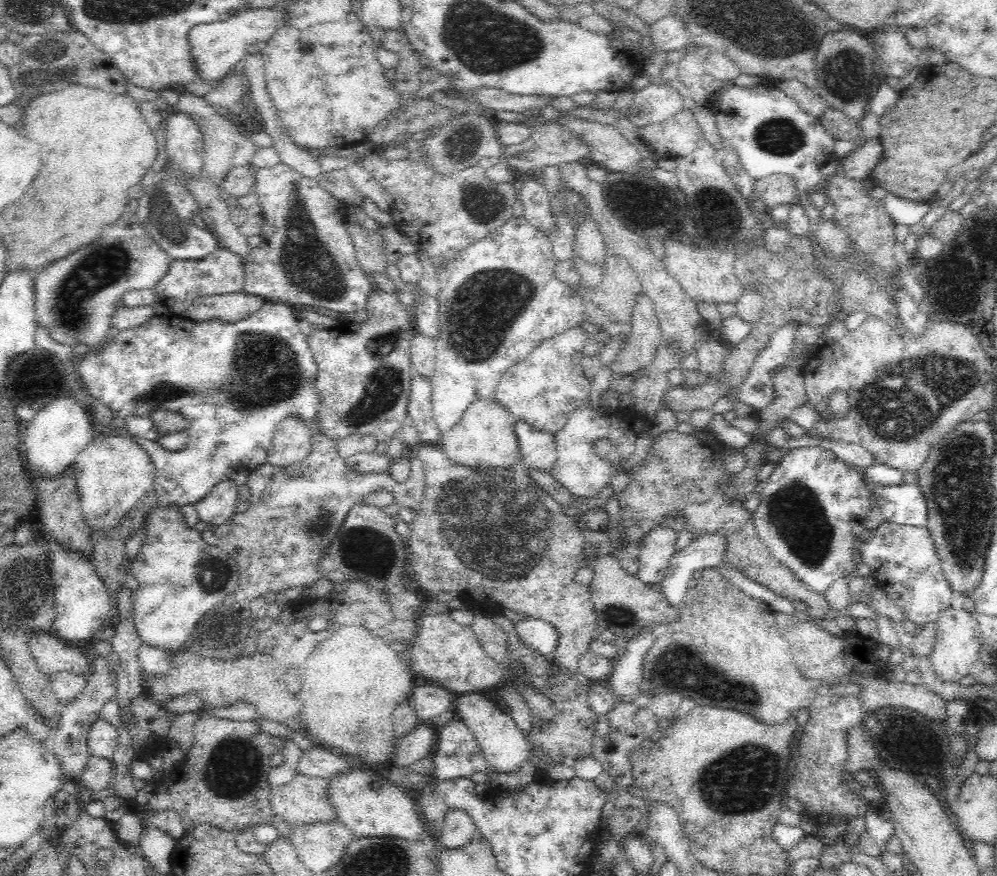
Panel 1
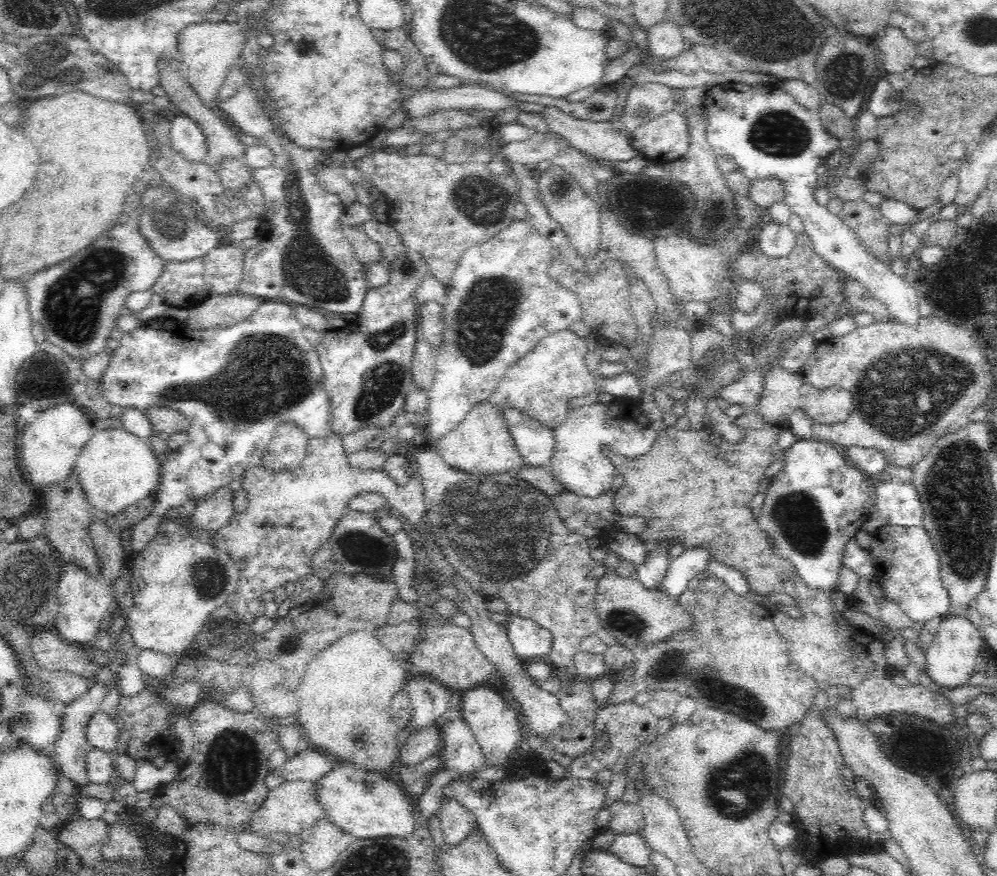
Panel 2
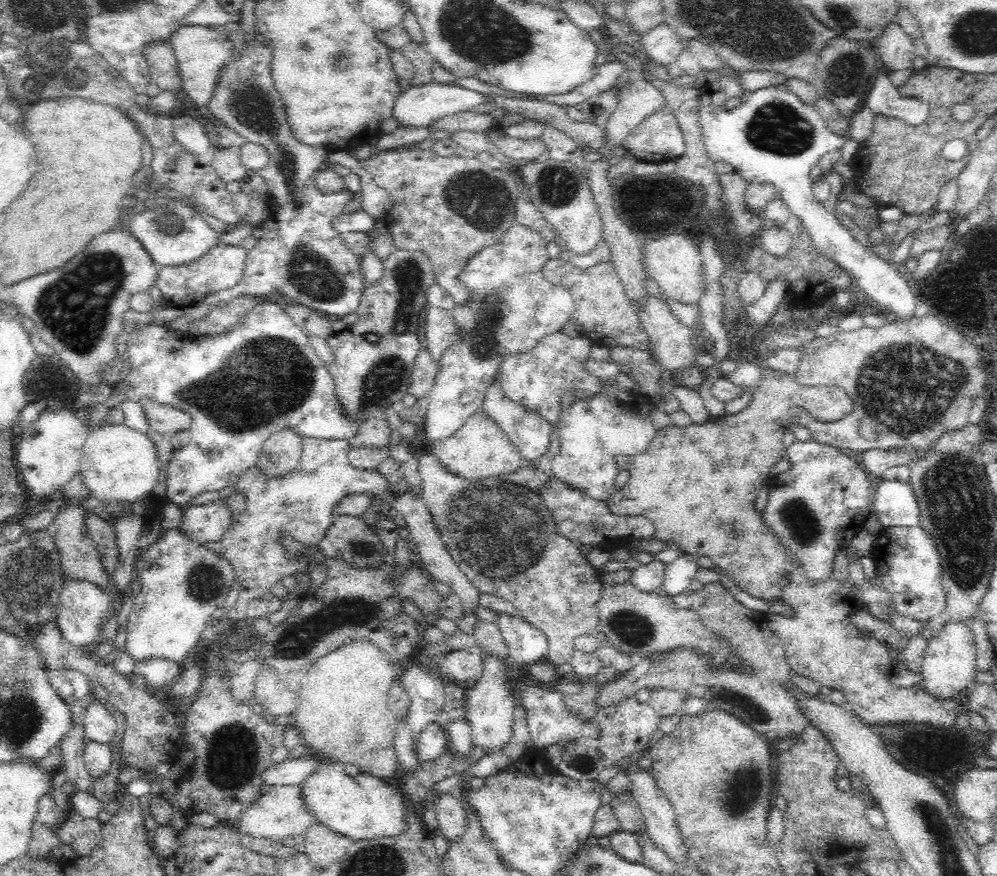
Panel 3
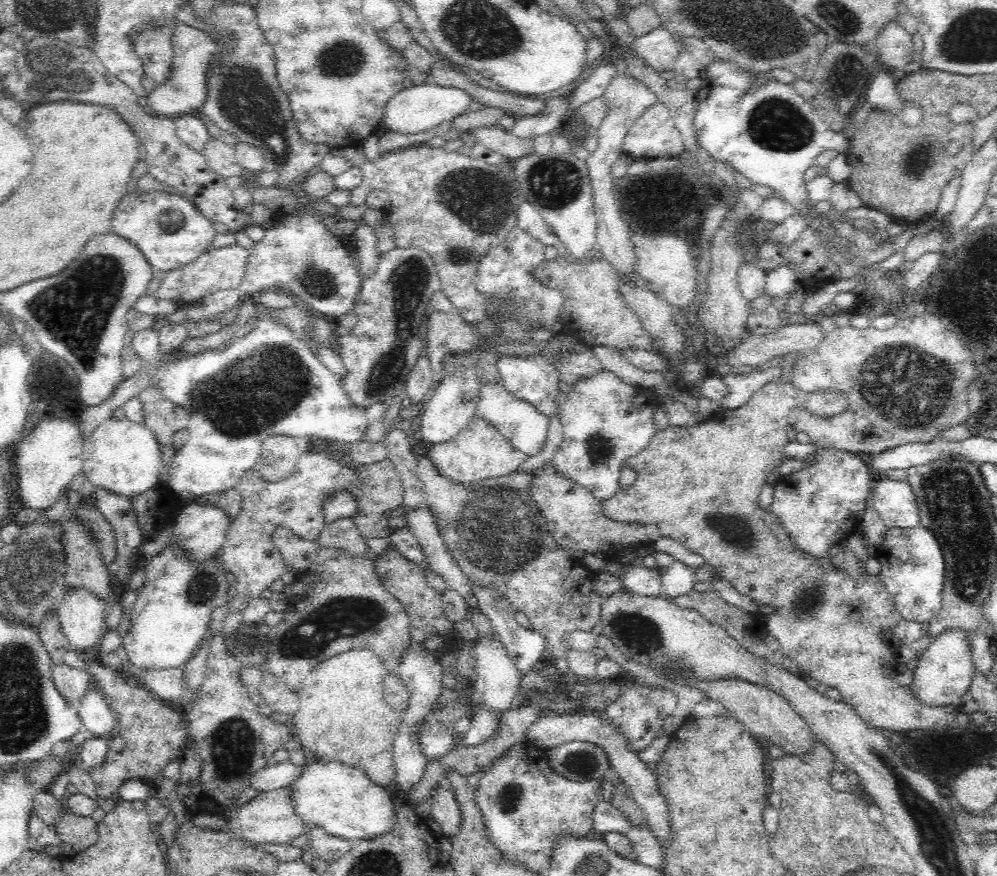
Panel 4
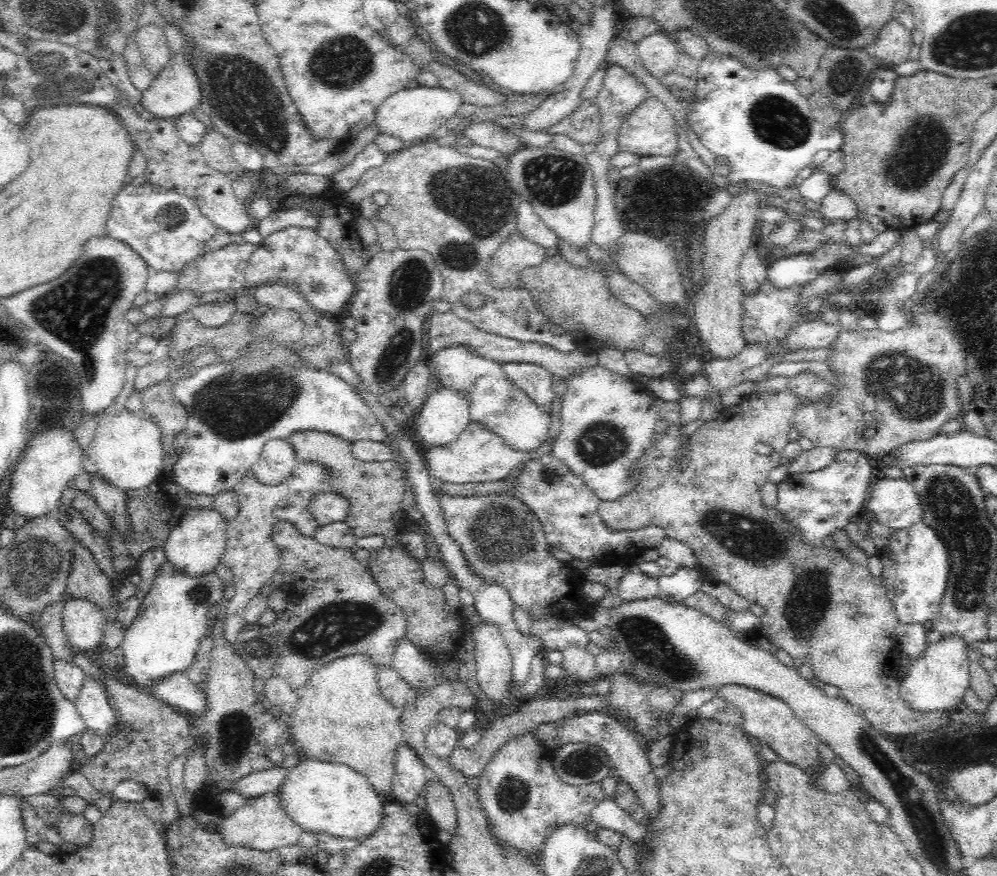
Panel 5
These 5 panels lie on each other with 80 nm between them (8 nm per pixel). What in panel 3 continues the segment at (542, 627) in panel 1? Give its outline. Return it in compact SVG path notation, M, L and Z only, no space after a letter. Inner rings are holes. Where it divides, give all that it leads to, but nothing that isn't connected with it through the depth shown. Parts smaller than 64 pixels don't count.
M516 614L499 615L496 625L502 632L509 648L509 656L517 667L526 670L534 662L544 660L549 647L544 631Z

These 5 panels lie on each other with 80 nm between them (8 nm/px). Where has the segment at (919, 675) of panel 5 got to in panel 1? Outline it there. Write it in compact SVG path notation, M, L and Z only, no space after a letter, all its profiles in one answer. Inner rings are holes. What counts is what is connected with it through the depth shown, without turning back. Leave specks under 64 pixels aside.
M948 606L938 615L936 620L936 638L932 646L932 654L929 656L930 662L936 671L936 674L942 680L958 680L966 676L972 665L978 661L978 652L980 652L981 630L977 618L972 611L963 608L954 608Z

